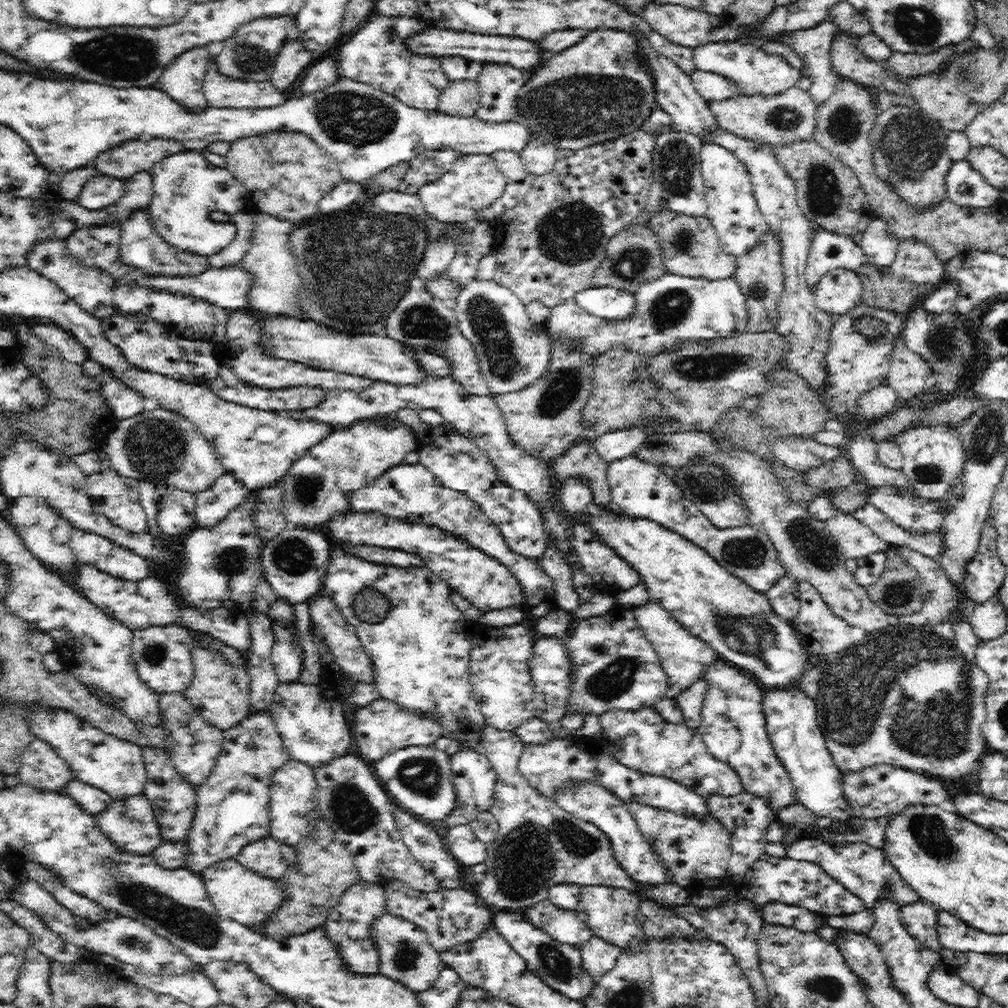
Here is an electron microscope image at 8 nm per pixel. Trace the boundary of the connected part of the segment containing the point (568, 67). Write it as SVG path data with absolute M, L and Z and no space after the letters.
M616 30L588 32L580 42L545 57L538 67L529 71L526 82L516 94L513 122L526 124L538 138L553 143L557 148L580 150L612 142L644 128L653 112L660 109L656 85L649 54L635 36Z

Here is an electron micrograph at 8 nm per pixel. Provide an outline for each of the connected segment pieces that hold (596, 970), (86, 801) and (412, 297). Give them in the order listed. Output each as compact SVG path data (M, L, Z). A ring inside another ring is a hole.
M593 935L590 940L581 943L578 947L590 975L597 979L608 970L612 970L616 959L622 952L622 948L617 944L608 942L596 935Z
M76 778L70 780L61 792L73 798L86 813L91 815L106 810L113 801L112 796L105 790Z
M410 288L400 301L399 307L389 314L385 330L388 337L401 343L428 346L432 350L438 348L436 354L449 363L450 376L454 381L464 386L469 394L491 396L474 345L462 334L455 309L448 308L443 300L434 298L426 290L415 291Z

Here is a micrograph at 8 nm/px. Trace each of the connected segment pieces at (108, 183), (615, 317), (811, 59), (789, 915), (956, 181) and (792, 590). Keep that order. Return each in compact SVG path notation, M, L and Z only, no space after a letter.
M100 173L92 176L82 186L80 194L72 198L71 202L88 210L96 210L120 200L122 194L124 194L124 180Z
M595 287L576 294L574 301L585 312L610 319L611 321L627 321L636 316L637 298L635 293L614 287Z
M824 21L817 28L788 34L783 38L784 42L791 42L791 46L804 59L806 78L812 80L807 91L818 107L833 96L835 85L842 78L833 68L831 59L833 38L839 33L834 24Z
M780 902L762 905L761 914L764 922L792 927L803 933L816 933L818 928L826 926L826 920L819 914Z
M968 161L955 162L954 168L947 176L947 198L952 203L970 209L988 209L1001 202L1000 197L1004 191L990 186L985 178L974 171Z
M786 576L765 592L774 613L790 624L796 620L801 607L799 593L793 577Z

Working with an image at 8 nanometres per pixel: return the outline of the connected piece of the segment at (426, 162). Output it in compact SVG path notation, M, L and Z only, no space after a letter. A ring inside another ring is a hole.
M426 151L410 161L410 168L398 185L397 190L418 195L419 190L429 182L439 179L450 171L451 165L460 154L456 151Z

